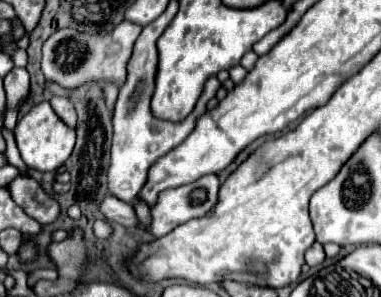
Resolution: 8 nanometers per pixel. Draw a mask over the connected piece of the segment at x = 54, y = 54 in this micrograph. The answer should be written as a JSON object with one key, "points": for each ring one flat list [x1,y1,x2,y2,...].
{"points":[[121,22,109,34,87,34,73,28,61,28,43,44,41,72,49,82,55,82,65,90,77,90,77,86,83,86,87,82,113,82,117,88,121,88,127,78,125,66,131,58,131,50,139,34,141,26,133,22]]}

